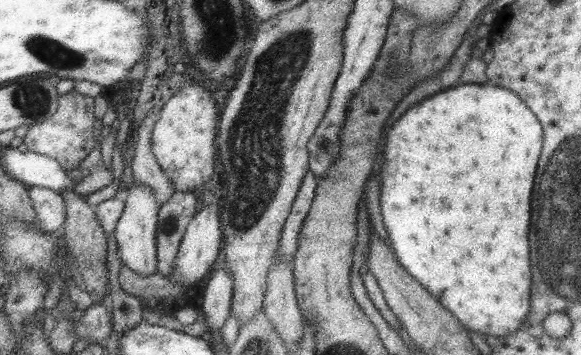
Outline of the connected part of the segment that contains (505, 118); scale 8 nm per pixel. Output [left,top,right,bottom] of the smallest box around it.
[378,83,542,336]

